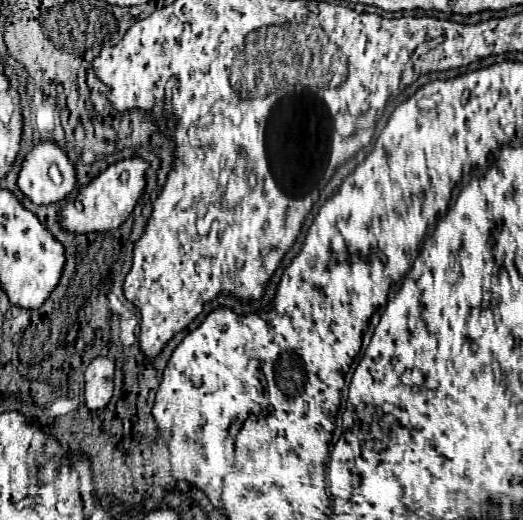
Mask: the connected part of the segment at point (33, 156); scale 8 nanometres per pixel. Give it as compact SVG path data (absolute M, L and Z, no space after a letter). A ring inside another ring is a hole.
M44 141L36 143L24 157L16 185L32 203L48 205L62 201L72 191L74 181L76 171L66 153L54 141ZM50 165L58 167L62 183L54 185L54 181L50 181L48 177Z

